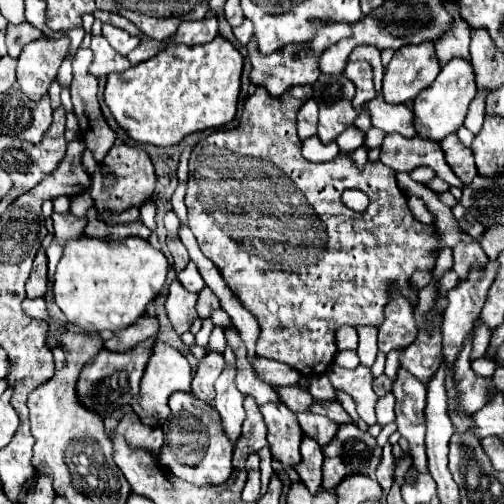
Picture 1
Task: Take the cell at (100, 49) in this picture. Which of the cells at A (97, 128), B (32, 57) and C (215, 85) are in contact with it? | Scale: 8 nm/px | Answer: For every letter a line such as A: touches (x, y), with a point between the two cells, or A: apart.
A: touches (91, 63)
B: apart
C: touches (118, 71)

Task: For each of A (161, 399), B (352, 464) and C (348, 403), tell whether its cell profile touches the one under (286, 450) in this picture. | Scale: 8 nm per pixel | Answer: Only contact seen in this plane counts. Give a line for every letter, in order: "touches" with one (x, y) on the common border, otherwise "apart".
A: apart
B: apart
C: apart

